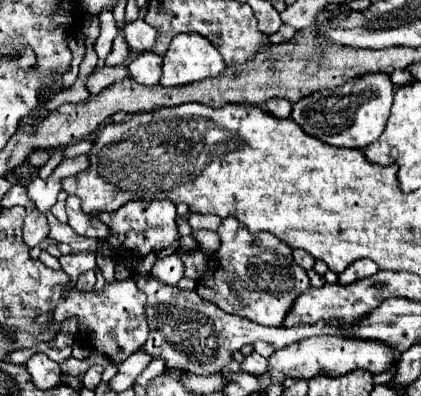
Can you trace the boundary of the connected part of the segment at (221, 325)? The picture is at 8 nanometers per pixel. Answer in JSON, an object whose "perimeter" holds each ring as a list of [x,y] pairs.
{"perimeter":[[[139,273],[133,275],[137,287],[147,297],[147,321],[149,321],[149,339],[143,349],[149,349],[149,355],[163,357],[167,367],[185,369],[195,375],[215,375],[221,373],[227,363],[233,359],[233,353],[247,343],[255,343],[263,339],[275,349],[281,349],[301,337],[313,335],[341,335],[337,325],[315,325],[315,327],[297,327],[297,329],[279,329],[279,327],[261,327],[253,325],[253,321],[245,321],[243,317],[233,317],[229,313],[221,313],[217,305],[201,299],[195,291],[183,291],[177,285],[161,283],[157,277],[143,277]]]}

